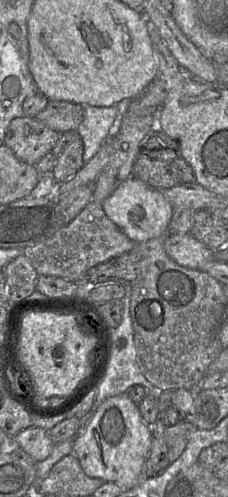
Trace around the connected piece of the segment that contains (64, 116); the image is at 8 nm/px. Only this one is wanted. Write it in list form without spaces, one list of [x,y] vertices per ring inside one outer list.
[[[50,101],[35,118],[51,129],[64,133],[76,131],[84,118],[83,106],[67,101]]]

